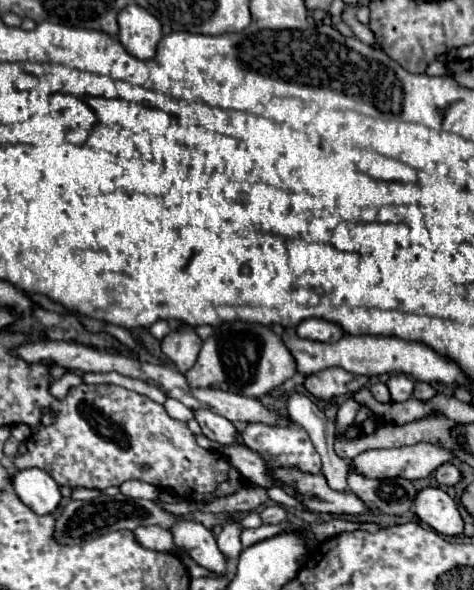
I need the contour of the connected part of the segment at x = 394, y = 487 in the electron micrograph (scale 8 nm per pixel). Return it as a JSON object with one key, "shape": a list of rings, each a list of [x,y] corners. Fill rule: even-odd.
{"shape":[[[349,470],[347,476],[349,490],[353,490],[371,510],[379,510],[381,514],[405,514],[413,508],[413,498],[417,494],[415,486],[405,478],[385,478],[375,480],[359,474],[357,470]]]}

